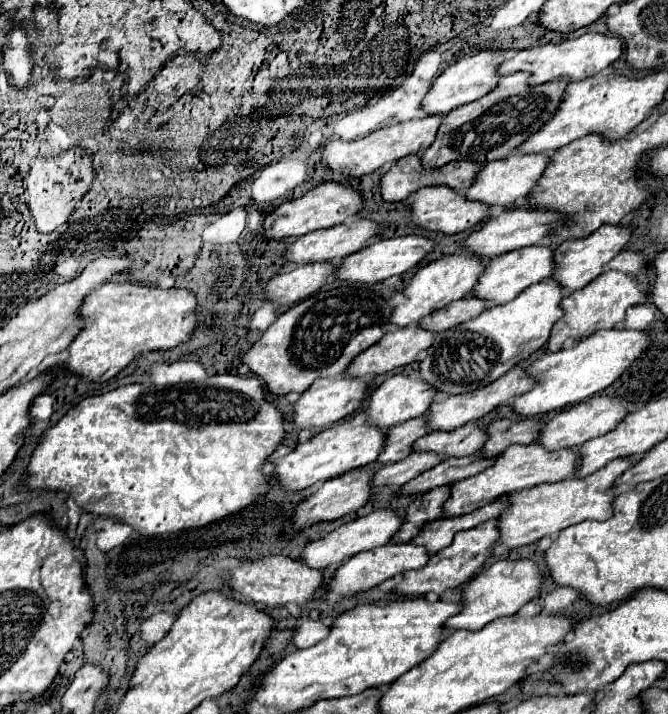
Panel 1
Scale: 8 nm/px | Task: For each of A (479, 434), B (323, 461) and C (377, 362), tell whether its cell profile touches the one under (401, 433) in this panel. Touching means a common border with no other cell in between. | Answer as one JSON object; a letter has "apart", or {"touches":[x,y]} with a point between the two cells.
{"A":{"touches":[415,440]},"B":{"touches":[383,445]},"C":"apart"}

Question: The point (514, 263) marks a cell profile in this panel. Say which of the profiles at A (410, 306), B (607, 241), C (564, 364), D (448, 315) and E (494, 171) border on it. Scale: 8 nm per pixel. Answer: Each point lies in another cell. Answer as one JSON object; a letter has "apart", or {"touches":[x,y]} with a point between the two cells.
{"A":{"touches":[478,278]},"B":{"touches":[553,263]},"C":"apart","D":{"touches":[480,298]},"E":"apart"}

